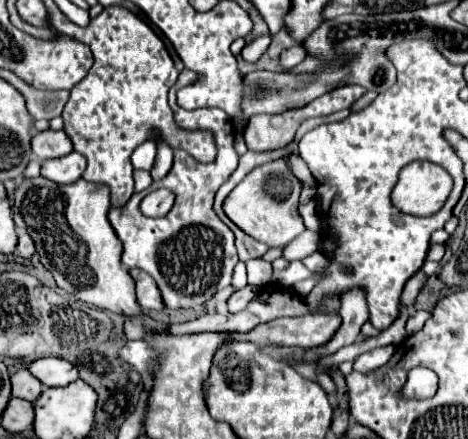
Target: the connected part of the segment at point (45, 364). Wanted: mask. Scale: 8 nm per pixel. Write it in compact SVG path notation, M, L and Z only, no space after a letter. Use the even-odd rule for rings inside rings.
M40 358L34 360L28 370L36 376L44 386L64 386L78 378L78 370L60 358Z

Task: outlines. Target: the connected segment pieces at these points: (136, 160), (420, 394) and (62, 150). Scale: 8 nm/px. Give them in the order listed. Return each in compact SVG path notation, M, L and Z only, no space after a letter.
M148 140L134 150L132 166L134 166L134 170L152 170L154 158L156 158L156 144Z
M414 368L408 374L408 382L402 388L402 394L406 398L432 398L438 388L438 376L436 372L428 368Z
M46 130L46 132L38 132L32 138L32 152L40 158L40 160L48 160L48 158L62 158L64 154L72 152L72 142L70 138L60 130Z

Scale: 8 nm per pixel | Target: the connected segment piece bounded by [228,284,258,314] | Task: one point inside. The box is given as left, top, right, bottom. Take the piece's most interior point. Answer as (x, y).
(238, 300)

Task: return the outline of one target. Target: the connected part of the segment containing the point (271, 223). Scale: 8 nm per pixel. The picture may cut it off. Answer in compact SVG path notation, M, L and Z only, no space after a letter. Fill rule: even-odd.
M284 158L256 166L252 172L244 176L244 180L226 196L224 212L226 216L248 236L254 240L270 246L270 248L284 248L292 242L298 234L306 230L304 220L298 212L298 196L300 196L300 182L290 172Z

